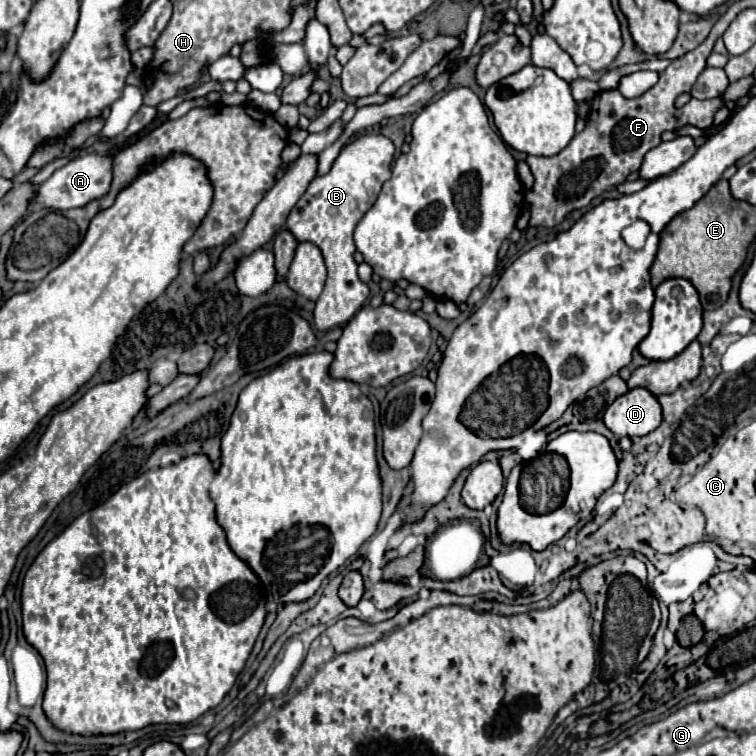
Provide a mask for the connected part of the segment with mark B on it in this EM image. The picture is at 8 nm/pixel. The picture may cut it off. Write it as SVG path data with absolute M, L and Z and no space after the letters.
M364 134L342 148L334 160L332 170L316 176L298 204L292 208L286 228L298 242L312 242L320 248L328 268L324 289L316 300L314 324L318 330L328 332L344 326L366 302L368 286L358 278L358 264L354 262L354 228L360 218L372 208L382 184L390 178L390 164L394 160L394 144L382 134Z

